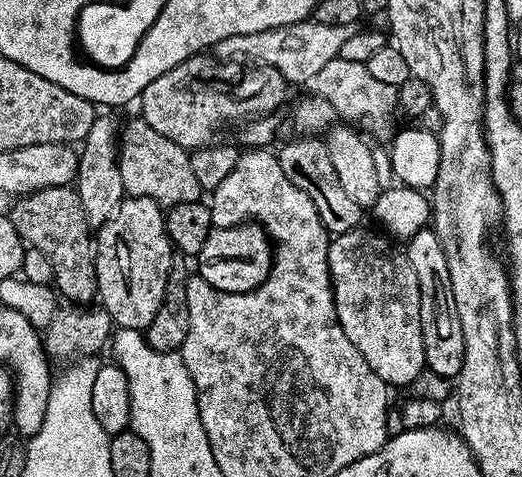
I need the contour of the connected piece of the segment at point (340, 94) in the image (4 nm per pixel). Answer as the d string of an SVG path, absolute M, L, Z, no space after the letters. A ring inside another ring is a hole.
M337 56L335 60L326 62L322 70L318 70L314 87L316 87L314 88L315 95L326 98L326 102L334 106L336 115L341 121L352 126L359 126L369 137L377 136L380 140L387 141L393 135L392 115L397 115L398 112L397 89L376 81L366 71L364 64L346 62L346 58Z

